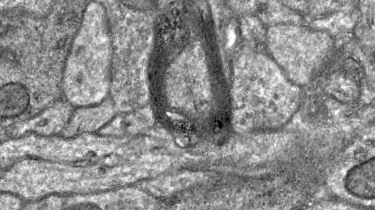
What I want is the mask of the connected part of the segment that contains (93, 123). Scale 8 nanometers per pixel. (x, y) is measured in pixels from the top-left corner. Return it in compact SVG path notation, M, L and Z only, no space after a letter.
M109 97L94 106L76 107L59 135L63 138L74 138L84 133L96 133L108 124L116 114L114 102Z

